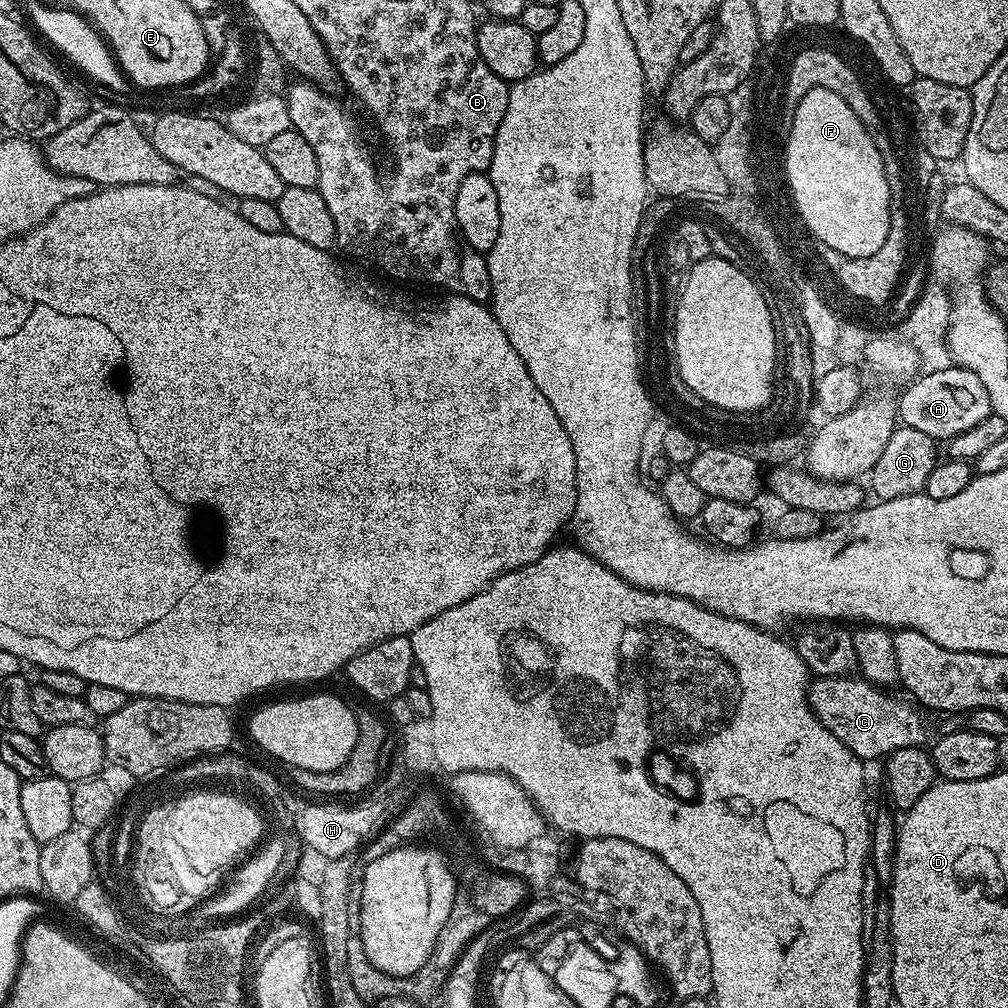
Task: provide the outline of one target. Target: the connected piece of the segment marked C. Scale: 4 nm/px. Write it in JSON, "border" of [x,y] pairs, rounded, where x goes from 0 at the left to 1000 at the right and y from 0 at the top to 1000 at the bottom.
{"border":[[[848,670],[815,671],[807,674],[802,681],[802,701],[852,754],[864,756],[874,750],[880,752],[895,741],[916,739],[917,714],[914,703],[900,693],[884,690],[884,686],[869,682],[862,675]]]}

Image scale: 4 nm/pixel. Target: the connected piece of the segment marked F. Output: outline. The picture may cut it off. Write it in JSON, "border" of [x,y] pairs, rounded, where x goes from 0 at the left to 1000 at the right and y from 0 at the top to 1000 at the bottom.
{"border":[[[804,89],[788,104],[787,111],[790,112],[784,115],[782,144],[777,159],[784,173],[784,185],[790,187],[795,219],[806,225],[819,244],[831,248],[831,252],[851,255],[860,249],[868,249],[875,241],[869,236],[869,224],[873,222],[869,216],[869,167],[877,163],[866,132],[857,126],[847,109],[827,93],[827,89]]]}

